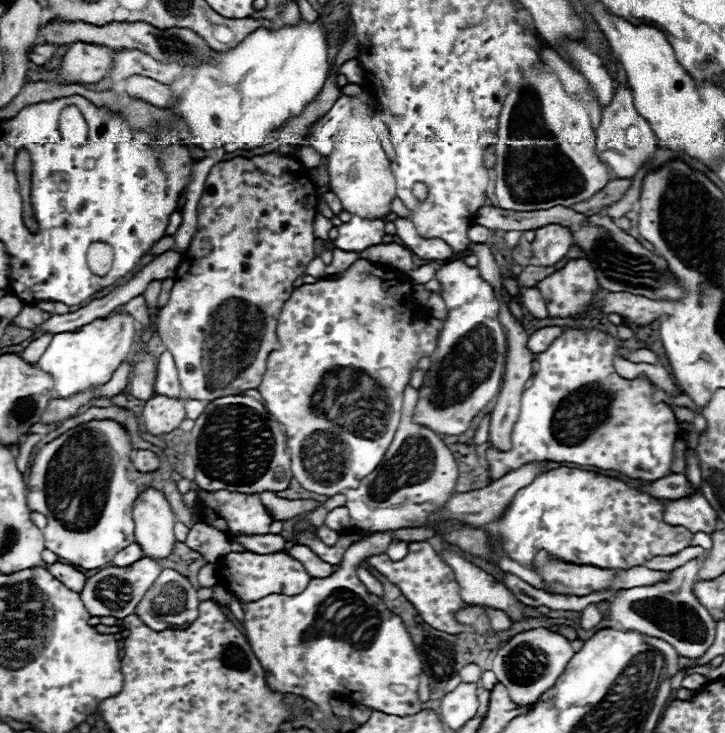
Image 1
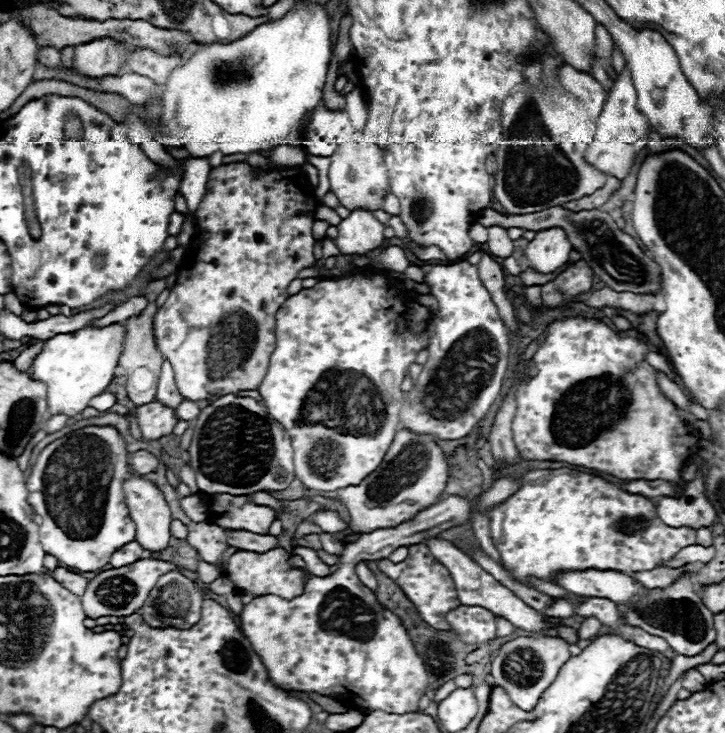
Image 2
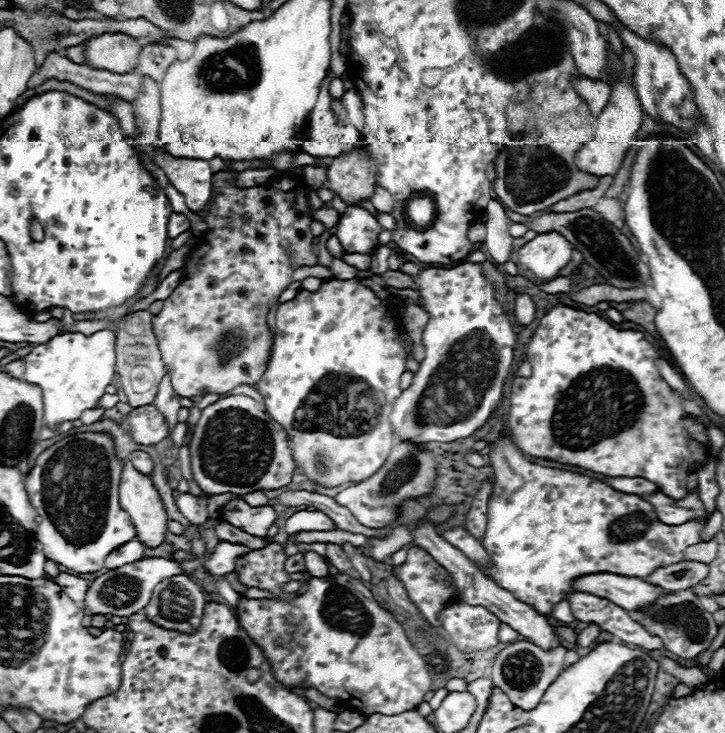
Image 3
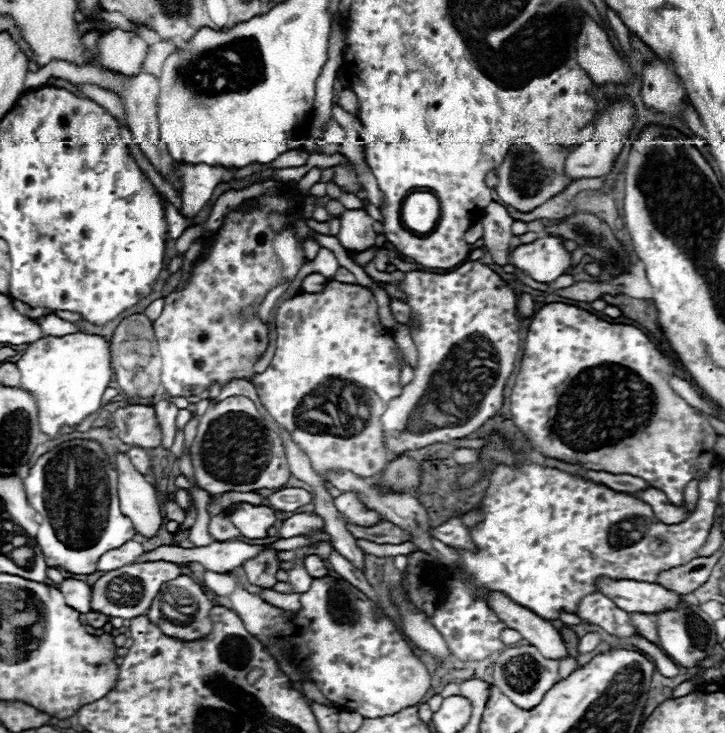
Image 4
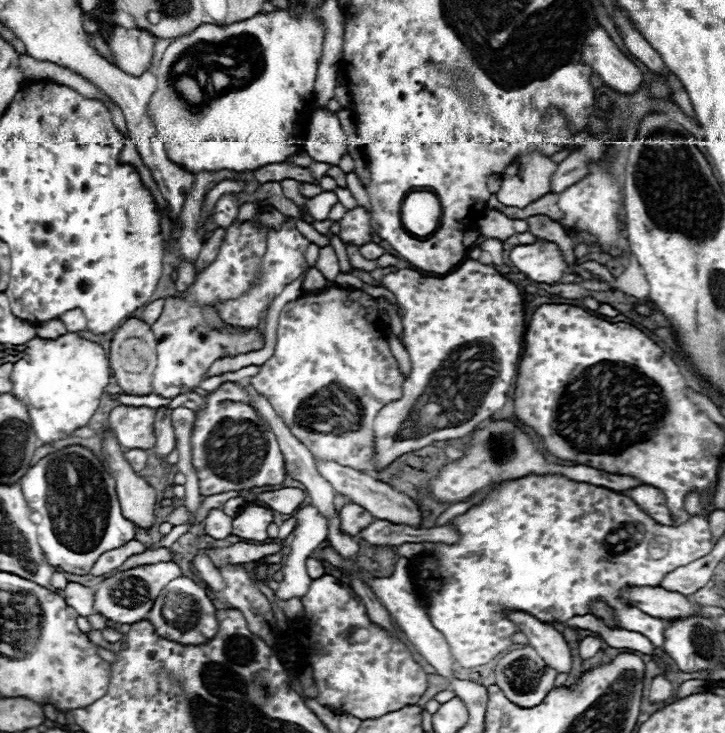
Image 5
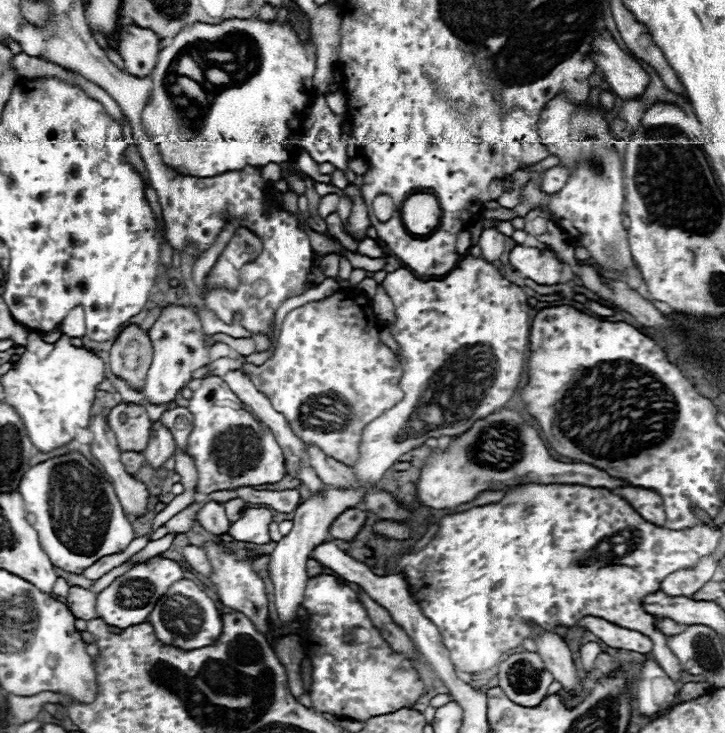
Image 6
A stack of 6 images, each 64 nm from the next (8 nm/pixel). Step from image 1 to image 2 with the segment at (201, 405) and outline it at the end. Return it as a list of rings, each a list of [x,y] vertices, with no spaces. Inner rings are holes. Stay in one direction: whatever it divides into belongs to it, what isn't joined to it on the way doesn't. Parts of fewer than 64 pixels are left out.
[[[186,398],[180,402],[180,406],[178,406],[178,418],[182,418],[182,420],[194,420],[198,414],[200,414],[200,408],[198,408],[196,402],[186,400]]]

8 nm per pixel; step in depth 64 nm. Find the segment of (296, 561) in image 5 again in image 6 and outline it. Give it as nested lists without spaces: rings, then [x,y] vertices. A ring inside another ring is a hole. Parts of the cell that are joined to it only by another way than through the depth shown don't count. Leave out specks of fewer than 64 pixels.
[[[326,488],[326,496],[310,496],[306,502],[302,502],[296,510],[294,510],[294,528],[288,536],[284,536],[276,550],[270,554],[270,574],[272,574],[272,582],[274,582],[274,604],[278,610],[278,616],[282,622],[288,624],[290,632],[296,632],[298,626],[294,624],[294,612],[296,608],[302,604],[304,598],[304,590],[308,584],[308,574],[306,574],[306,560],[310,558],[310,552],[328,540],[328,532],[332,522],[336,520],[336,516],[340,516],[348,506],[358,506],[362,498],[362,492],[354,492],[354,490],[336,490],[336,488]]]

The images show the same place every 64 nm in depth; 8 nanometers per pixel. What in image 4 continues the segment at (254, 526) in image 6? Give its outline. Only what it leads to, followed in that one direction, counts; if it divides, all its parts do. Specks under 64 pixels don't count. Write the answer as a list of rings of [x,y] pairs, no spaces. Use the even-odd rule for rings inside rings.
[[[238,502],[228,508],[228,518],[246,538],[266,538],[268,528],[274,526],[276,514],[270,506],[252,506]]]

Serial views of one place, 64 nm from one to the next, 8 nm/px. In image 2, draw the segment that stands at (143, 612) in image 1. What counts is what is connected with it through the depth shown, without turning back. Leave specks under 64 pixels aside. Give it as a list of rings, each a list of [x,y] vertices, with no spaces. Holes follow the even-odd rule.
[[[166,572],[158,578],[156,586],[152,588],[152,592],[148,594],[144,606],[138,610],[138,614],[144,618],[144,622],[148,622],[148,626],[152,628],[180,628],[180,630],[188,630],[192,628],[198,620],[200,620],[200,608],[202,608],[202,592],[196,588],[196,584],[186,578],[180,572]]]

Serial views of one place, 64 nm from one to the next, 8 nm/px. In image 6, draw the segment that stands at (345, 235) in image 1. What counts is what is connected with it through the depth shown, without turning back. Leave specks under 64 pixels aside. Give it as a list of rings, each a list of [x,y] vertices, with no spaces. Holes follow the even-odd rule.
[[[352,186],[354,192],[350,194],[354,198],[354,206],[352,206],[352,212],[348,216],[348,220],[344,222],[344,230],[356,240],[356,238],[366,238],[366,230],[370,226],[370,220],[368,220],[368,208],[364,204],[362,198],[358,198],[358,188]]]

